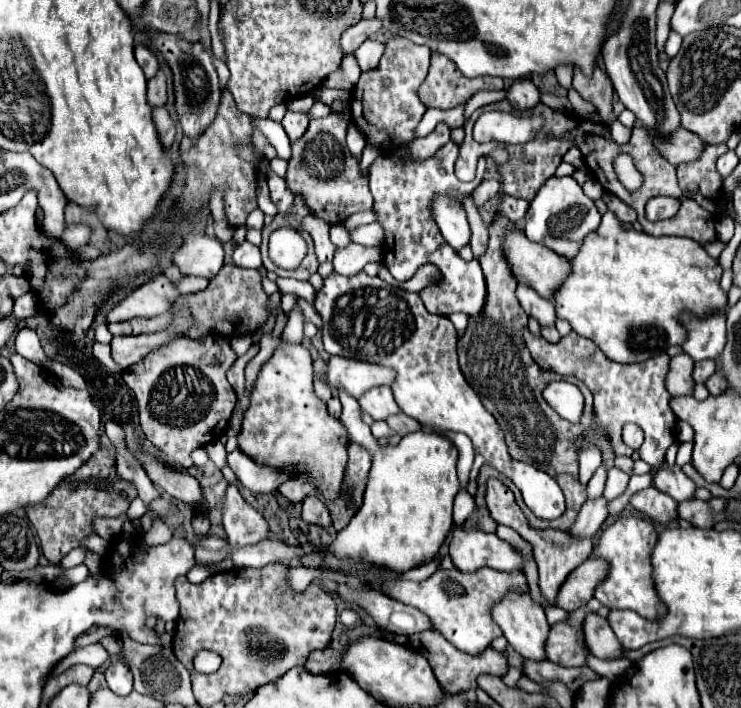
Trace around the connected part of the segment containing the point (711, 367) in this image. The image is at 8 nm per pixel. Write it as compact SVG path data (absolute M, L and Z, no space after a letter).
M708 359L708 361L698 361L698 363L694 365L692 377L694 377L696 383L704 383L714 371L716 371L716 361L712 361L712 359Z

